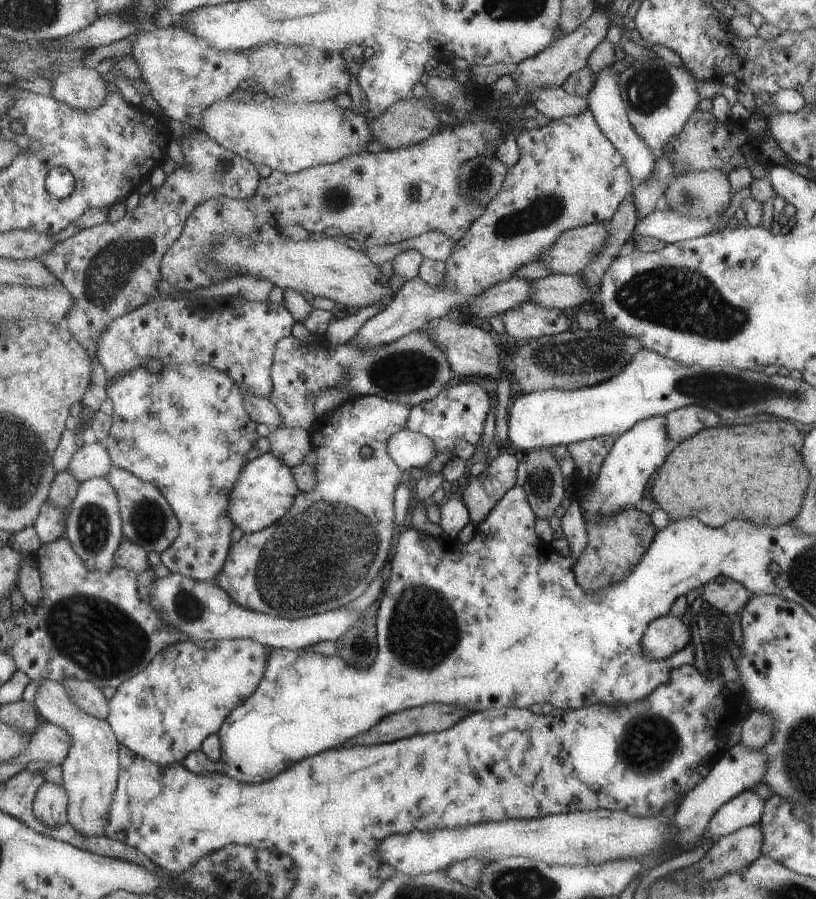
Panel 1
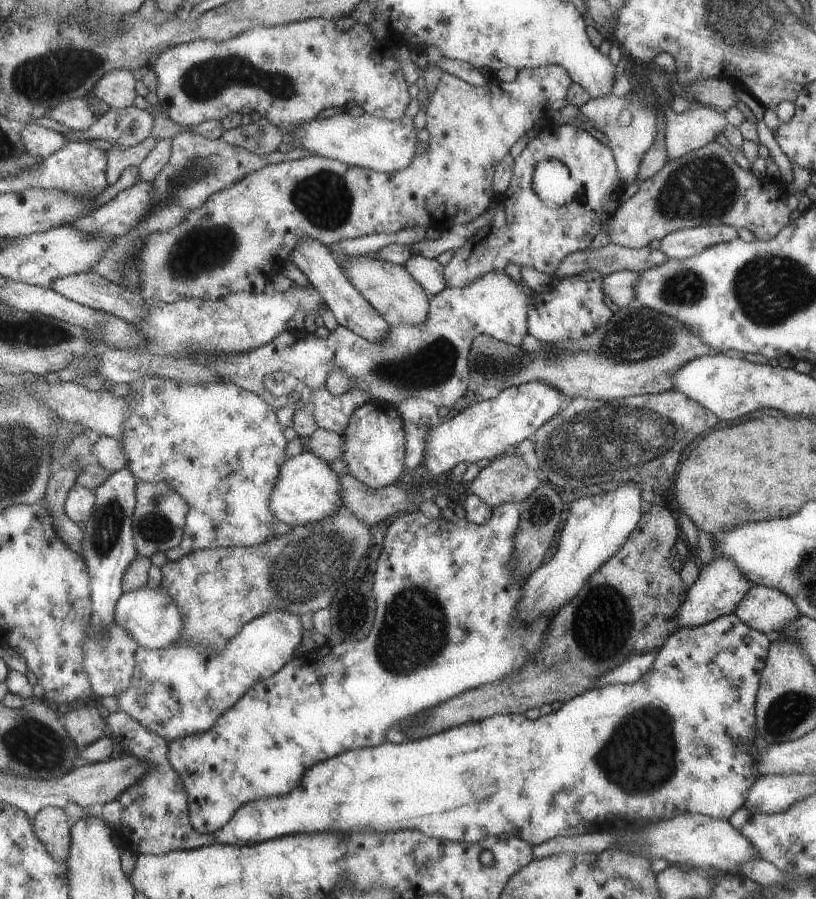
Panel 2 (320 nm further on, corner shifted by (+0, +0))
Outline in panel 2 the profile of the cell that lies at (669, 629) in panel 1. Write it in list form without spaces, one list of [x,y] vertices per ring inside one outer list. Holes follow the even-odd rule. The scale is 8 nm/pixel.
[[[716,556],[699,571],[699,576],[691,584],[688,597],[681,602],[680,609],[676,613],[676,624],[678,628],[695,628],[712,622],[722,615],[732,614],[736,610],[737,602],[744,598],[752,584],[747,579],[741,578],[740,571],[729,558]]]

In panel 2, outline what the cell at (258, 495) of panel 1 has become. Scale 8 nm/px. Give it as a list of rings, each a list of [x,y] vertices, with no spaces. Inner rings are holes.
[[[309,451],[285,460],[285,465],[281,466],[281,474],[277,476],[277,482],[273,486],[269,502],[269,508],[275,514],[276,520],[291,527],[306,526],[332,516],[341,506],[344,506],[344,502],[341,498],[340,474],[329,466],[329,462],[317,458]]]

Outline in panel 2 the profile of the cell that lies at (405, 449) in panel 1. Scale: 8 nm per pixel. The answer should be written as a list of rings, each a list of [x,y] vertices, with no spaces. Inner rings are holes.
[[[533,380],[502,389],[496,398],[477,403],[471,402],[465,410],[456,412],[446,420],[442,420],[439,425],[431,427],[428,433],[428,441],[425,442],[424,463],[426,469],[432,475],[440,475],[445,472],[451,474],[453,468],[461,462],[469,464],[480,459],[493,459],[495,456],[507,453],[524,439],[530,439],[546,421],[561,410],[568,400],[569,397],[563,391],[559,391],[551,384]]]

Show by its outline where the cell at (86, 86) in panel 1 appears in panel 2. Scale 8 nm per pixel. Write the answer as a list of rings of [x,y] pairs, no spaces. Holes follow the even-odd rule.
[[[127,69],[109,71],[94,87],[94,94],[110,107],[124,109],[132,107],[137,98],[137,78]]]

